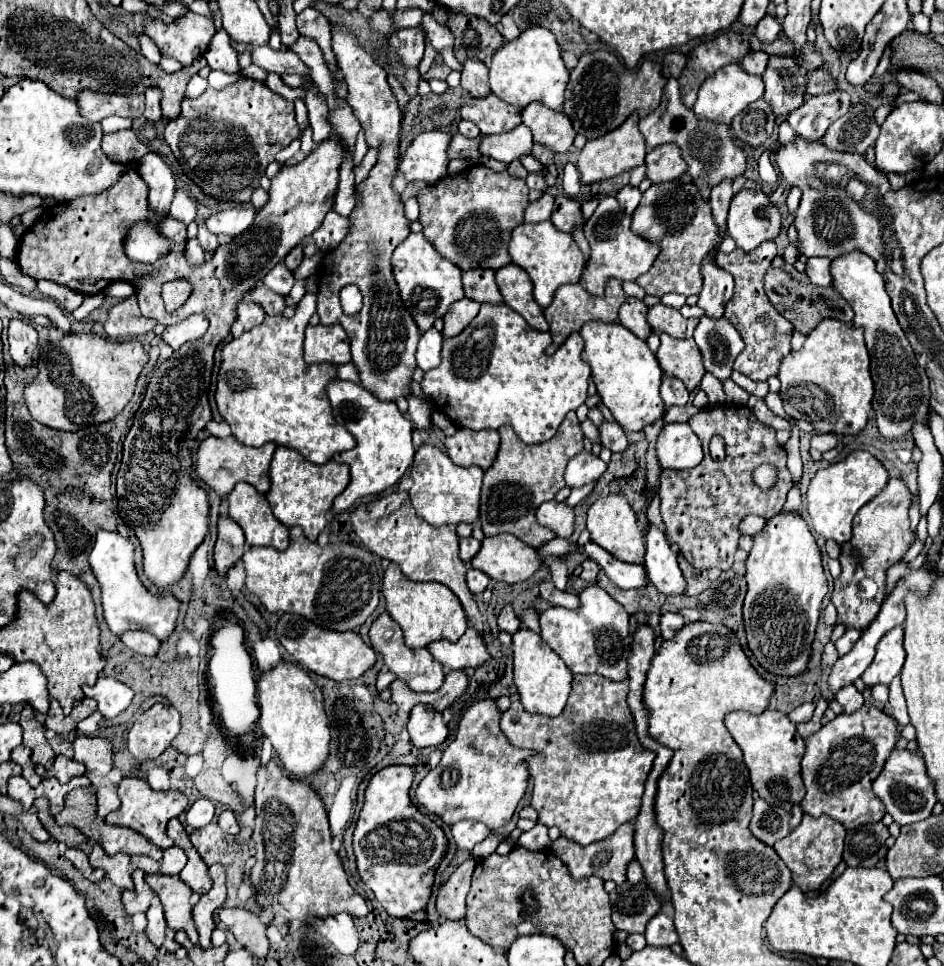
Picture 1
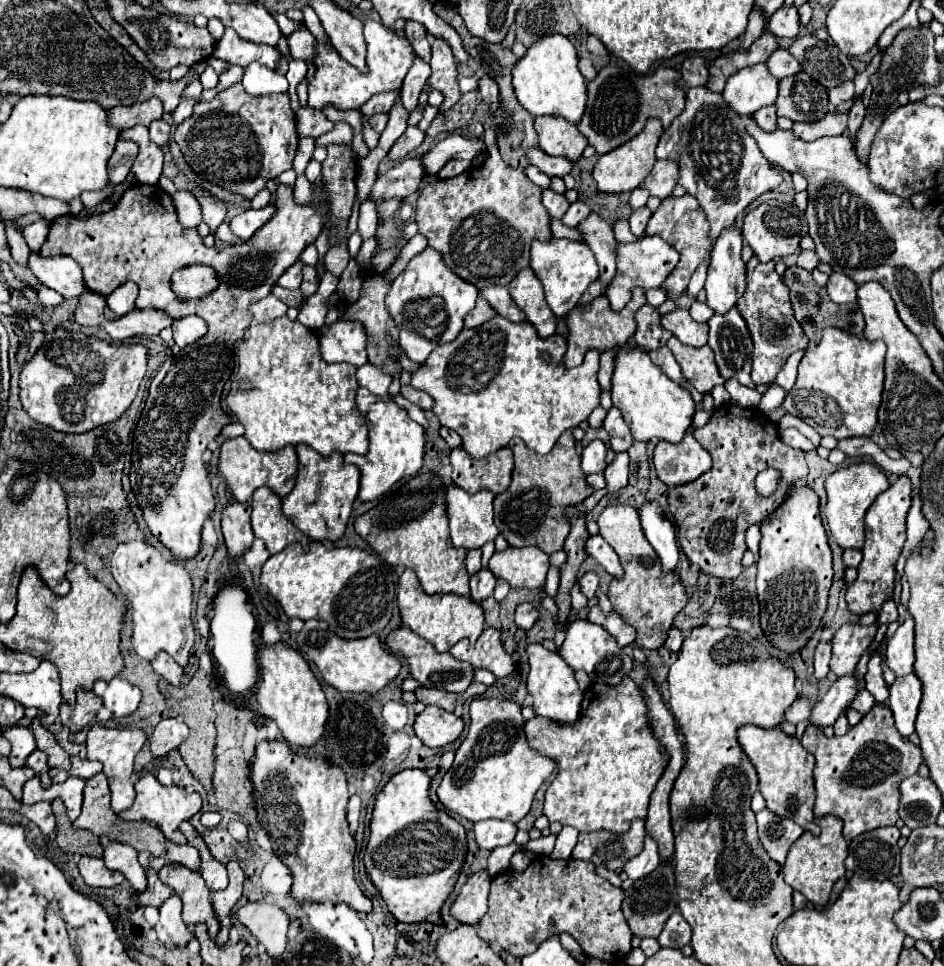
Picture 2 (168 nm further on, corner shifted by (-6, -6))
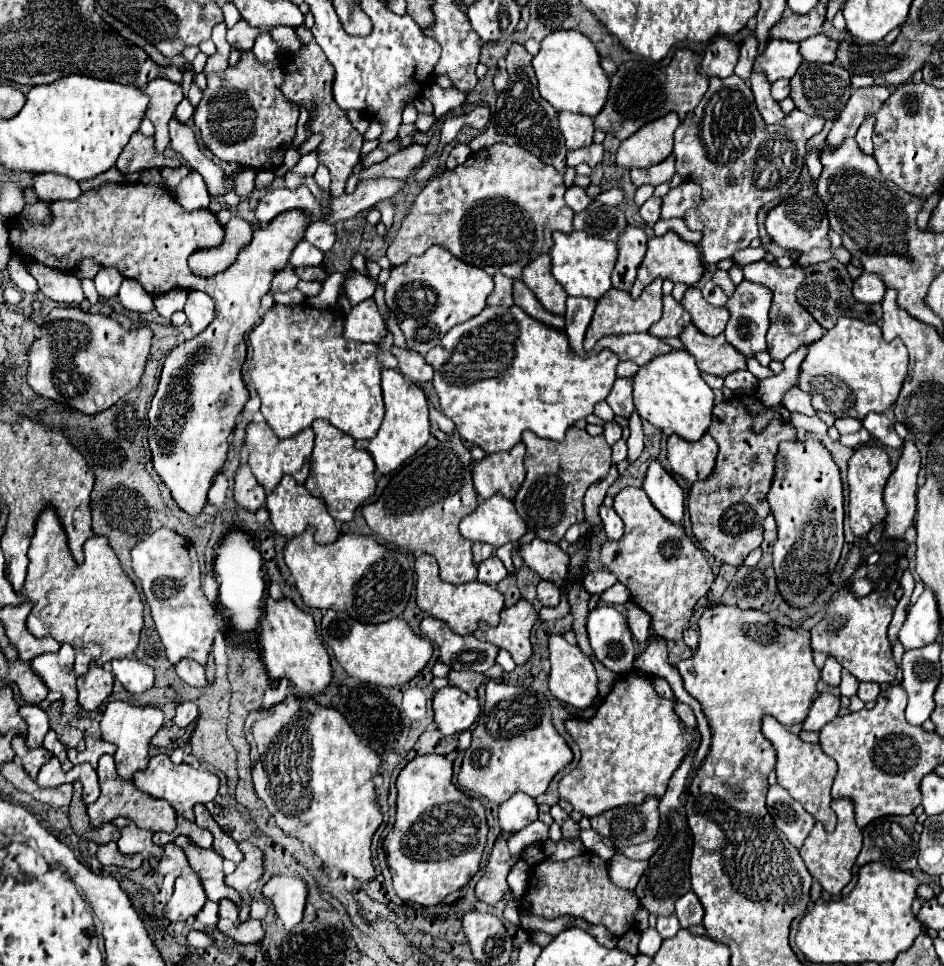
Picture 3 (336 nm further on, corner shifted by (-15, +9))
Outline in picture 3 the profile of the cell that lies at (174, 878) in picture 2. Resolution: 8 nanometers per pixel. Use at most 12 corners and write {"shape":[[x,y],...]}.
{"shape":[[177,836],[189,866],[199,874],[209,900],[241,894],[223,882],[223,858],[213,848]]}

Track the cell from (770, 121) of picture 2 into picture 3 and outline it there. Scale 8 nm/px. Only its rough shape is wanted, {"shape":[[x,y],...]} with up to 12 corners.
{"shape":[[785,78],[771,84],[777,102],[787,98],[791,86]]}

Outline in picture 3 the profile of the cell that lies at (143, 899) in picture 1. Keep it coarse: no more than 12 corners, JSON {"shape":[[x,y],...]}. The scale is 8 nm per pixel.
{"shape":[[173,842],[165,844],[165,858],[171,872],[179,876],[187,866],[183,850]]}

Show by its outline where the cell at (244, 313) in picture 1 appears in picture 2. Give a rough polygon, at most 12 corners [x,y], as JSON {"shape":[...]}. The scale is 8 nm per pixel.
{"shape":[[272,295],[250,307],[258,323],[270,323],[286,313],[286,305]]}

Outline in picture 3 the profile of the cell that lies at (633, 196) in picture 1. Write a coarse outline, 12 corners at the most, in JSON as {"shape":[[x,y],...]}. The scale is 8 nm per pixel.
{"shape":[[651,198],[639,208],[647,226],[661,218],[661,198]]}

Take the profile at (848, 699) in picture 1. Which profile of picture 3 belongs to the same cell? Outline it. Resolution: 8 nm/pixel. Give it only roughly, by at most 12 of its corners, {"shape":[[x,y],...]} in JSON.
{"shape":[[861,682],[857,696],[863,702],[877,700],[879,684]]}

